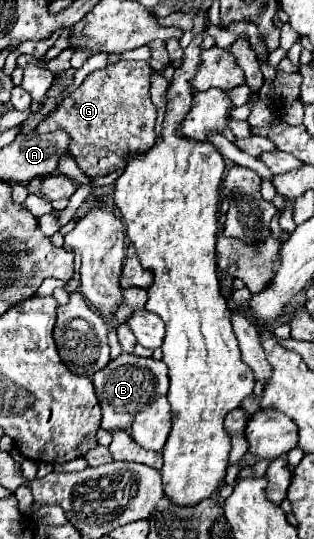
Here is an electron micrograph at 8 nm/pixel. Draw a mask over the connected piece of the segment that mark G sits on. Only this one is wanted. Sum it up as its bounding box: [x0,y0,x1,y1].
[38,60,156,178]

